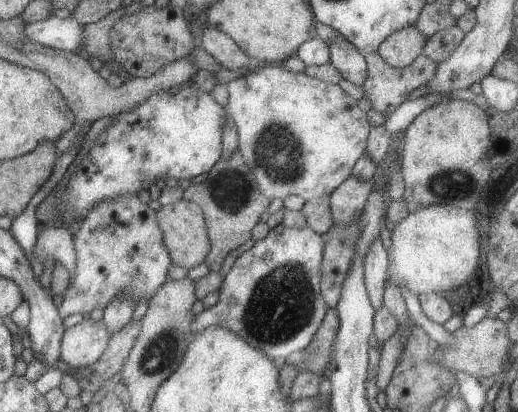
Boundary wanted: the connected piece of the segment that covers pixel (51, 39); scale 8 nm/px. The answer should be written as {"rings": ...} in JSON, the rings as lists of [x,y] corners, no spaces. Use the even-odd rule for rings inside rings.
{"rings":[[[47,17],[39,21],[24,23],[25,36],[34,43],[60,51],[73,51],[81,47],[83,35],[75,19]]]}

